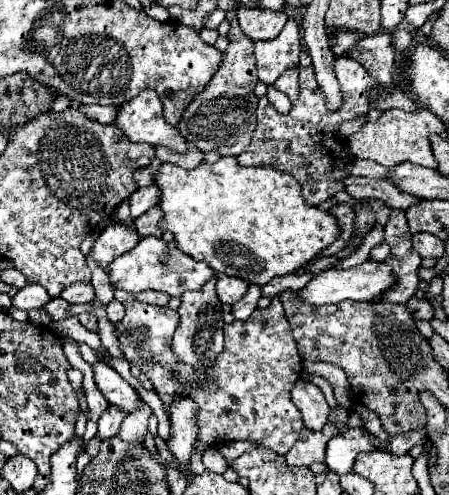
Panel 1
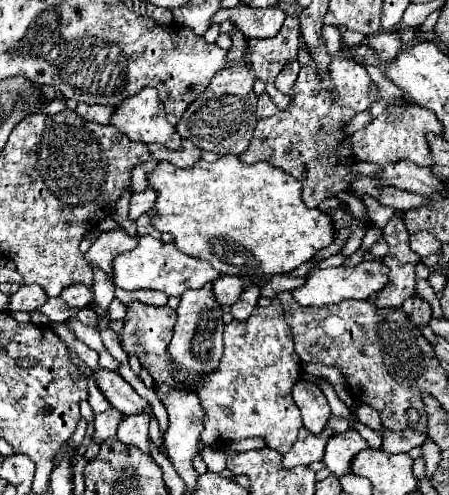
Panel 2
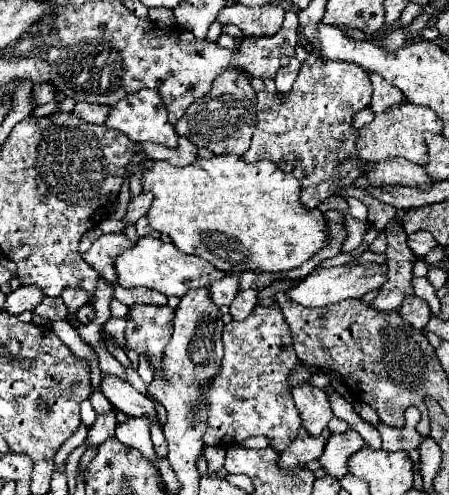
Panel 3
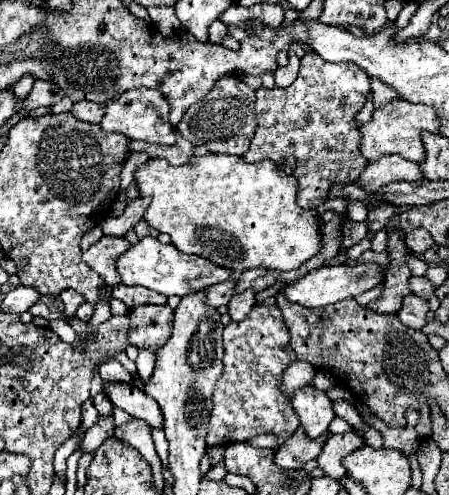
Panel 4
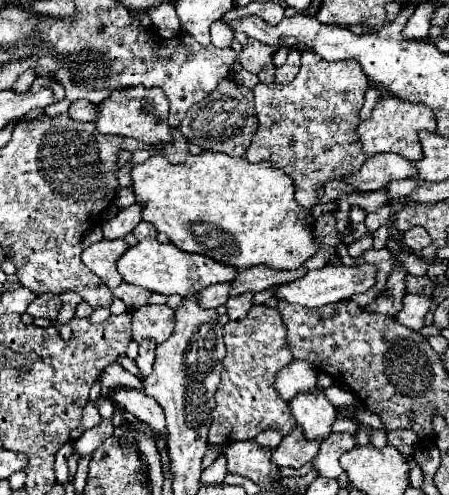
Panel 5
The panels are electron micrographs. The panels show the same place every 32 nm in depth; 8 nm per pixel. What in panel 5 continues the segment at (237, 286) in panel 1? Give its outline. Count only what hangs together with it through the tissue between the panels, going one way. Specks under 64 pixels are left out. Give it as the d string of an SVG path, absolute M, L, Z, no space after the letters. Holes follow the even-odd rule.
M212 284L196 294L200 308L216 308L228 300L228 284Z

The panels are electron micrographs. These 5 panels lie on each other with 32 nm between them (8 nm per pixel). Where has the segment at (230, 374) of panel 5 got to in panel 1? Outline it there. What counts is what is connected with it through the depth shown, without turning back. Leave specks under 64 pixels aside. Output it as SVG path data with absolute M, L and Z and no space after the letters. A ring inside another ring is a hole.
M278 296L272 298L268 308L256 308L248 320L234 320L224 326L224 352L210 370L188 368L172 356L170 342L178 324L176 310L138 300L128 300L124 306L126 316L116 328L120 350L128 362L136 362L152 380L166 410L174 394L192 396L198 402L198 440L202 444L220 446L232 440L252 440L278 454L286 454L292 448L304 426L300 410L290 398L290 390L302 372L302 360Z

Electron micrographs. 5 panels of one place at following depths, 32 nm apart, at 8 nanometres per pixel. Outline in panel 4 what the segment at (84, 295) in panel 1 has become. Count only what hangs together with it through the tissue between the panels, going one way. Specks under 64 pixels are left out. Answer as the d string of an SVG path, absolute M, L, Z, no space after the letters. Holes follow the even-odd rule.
M64 290L60 294L62 302L64 302L64 314L62 314L62 320L70 320L74 314L76 314L76 308L84 302L84 298L78 294L78 292L72 292L72 290Z

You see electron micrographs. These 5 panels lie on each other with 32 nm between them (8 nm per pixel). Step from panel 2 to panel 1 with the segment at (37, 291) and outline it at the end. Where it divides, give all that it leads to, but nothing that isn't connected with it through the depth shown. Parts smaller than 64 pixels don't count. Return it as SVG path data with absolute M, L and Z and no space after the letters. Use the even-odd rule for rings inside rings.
M26 284L12 298L12 308L34 310L34 308L42 308L48 300L50 300L50 296L44 292L44 288L40 288L38 284Z

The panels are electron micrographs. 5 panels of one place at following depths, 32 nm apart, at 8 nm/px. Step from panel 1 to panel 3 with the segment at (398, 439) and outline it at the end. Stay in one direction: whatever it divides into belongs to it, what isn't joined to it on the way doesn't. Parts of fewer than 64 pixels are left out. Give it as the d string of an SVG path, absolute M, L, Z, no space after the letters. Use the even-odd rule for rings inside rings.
M408 410L408 424L404 428L390 428L382 422L378 422L378 432L382 434L382 448L384 450L404 450L404 452L410 452L410 450L416 450L420 446L420 442L424 438L418 436L416 432L416 422L418 422L420 414L418 410Z

